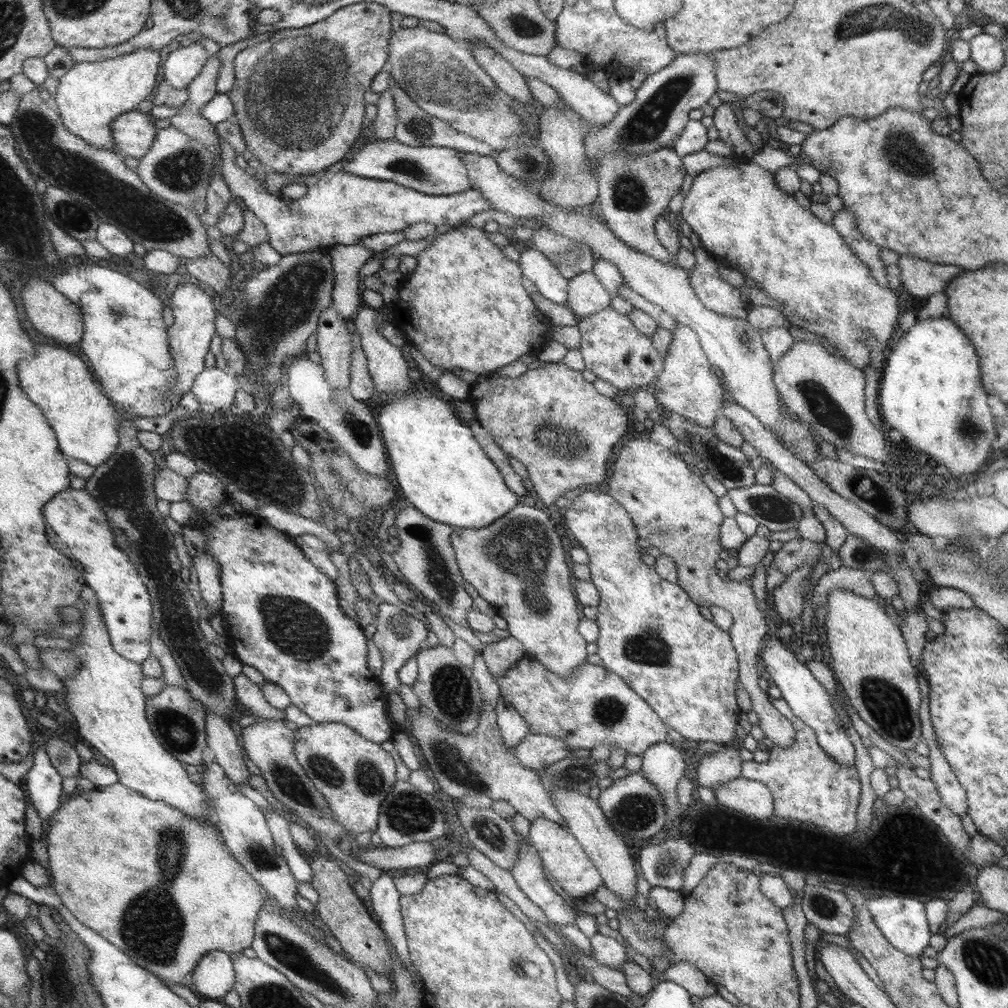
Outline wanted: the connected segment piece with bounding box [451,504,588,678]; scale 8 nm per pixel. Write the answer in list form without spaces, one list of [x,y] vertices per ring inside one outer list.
[[[518,504],[508,512],[508,515],[502,516],[487,527],[456,529],[456,532],[451,535],[451,543],[456,549],[463,578],[476,588],[479,596],[493,606],[496,614],[507,620],[507,629],[511,636],[524,645],[528,656],[547,665],[548,669],[563,678],[572,674],[576,667],[587,662],[587,642],[577,629],[580,610],[570,582],[572,580],[570,568],[566,564],[566,554],[562,548],[560,534],[556,532],[546,512],[526,504]]]

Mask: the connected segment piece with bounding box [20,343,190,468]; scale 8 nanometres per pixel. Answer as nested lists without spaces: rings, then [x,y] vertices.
[[[38,343],[37,348],[38,355],[30,358],[27,365],[24,362],[20,363],[20,380],[23,381],[24,390],[32,396],[32,400],[36,400],[36,404],[47,413],[52,427],[58,434],[61,448],[68,458],[84,460],[99,468],[119,451],[121,424],[126,419],[140,431],[164,435],[175,421],[190,416],[188,410],[178,402],[166,415],[154,418],[126,418],[117,410],[110,397],[104,394],[104,388],[92,372],[90,363],[88,364],[82,356],[74,355],[74,352],[62,348],[61,344],[52,346]]]

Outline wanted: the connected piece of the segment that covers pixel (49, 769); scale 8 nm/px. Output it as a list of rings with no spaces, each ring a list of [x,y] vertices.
[[[39,747],[34,757],[36,764],[28,773],[26,786],[30,800],[41,815],[42,824],[48,824],[62,806],[63,776],[54,767],[47,747]]]

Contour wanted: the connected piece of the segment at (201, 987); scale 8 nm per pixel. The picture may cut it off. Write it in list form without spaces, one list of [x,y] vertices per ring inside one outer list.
[[[222,951],[207,952],[195,967],[192,981],[204,999],[224,999],[235,986],[235,968],[230,956]]]

